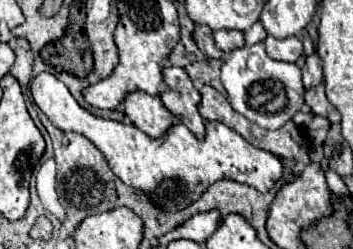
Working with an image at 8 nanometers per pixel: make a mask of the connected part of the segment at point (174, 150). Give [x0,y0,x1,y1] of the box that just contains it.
[30,73,282,211]

